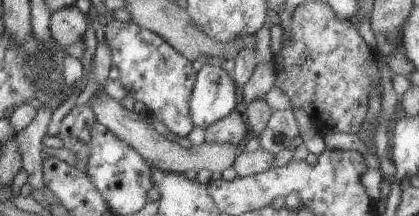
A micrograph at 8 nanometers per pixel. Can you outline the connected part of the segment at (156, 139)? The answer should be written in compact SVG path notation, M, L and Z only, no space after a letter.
M109 93L93 94L85 105L91 109L98 124L104 125L111 133L114 133L127 145L137 150L150 166L157 166L162 170L171 170L181 174L188 169L197 171L205 168L211 173L214 171L221 172L223 169L227 169L227 167L232 167L234 157L238 151L236 145L231 145L227 142L218 144L204 141L202 144L191 146L189 149L185 149L177 143L170 143L163 135L145 125L139 119L137 113L123 108Z

